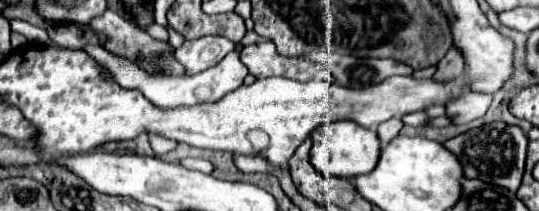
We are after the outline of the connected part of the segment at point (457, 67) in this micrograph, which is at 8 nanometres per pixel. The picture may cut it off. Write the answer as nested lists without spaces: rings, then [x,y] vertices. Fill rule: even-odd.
[[[451,47],[447,55],[437,63],[437,73],[433,75],[435,81],[449,81],[451,77],[459,77],[465,71],[463,53],[457,47]]]

